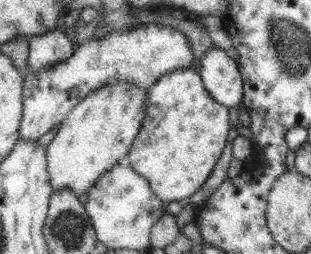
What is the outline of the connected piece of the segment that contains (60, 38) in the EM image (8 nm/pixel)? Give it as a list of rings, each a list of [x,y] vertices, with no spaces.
[[[56,28],[42,35],[29,37],[29,57],[26,73],[40,69],[48,70],[52,65],[64,62],[74,52],[72,41],[65,31]]]

